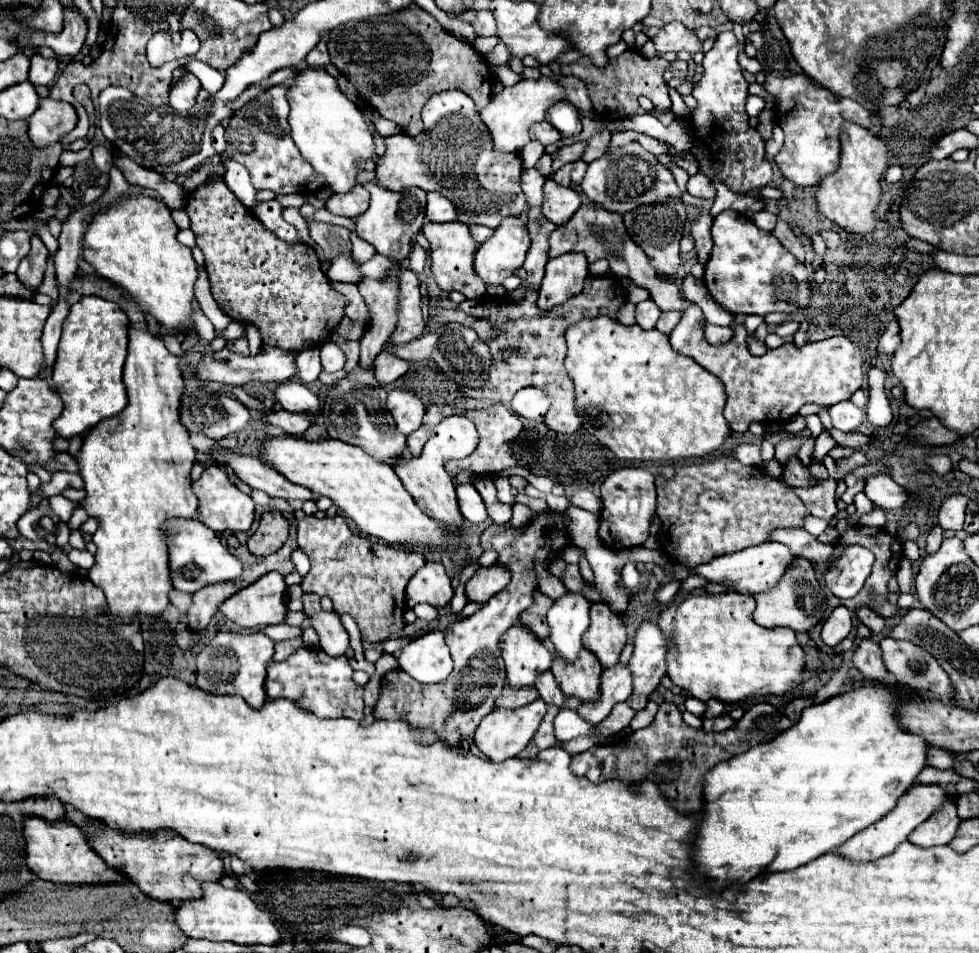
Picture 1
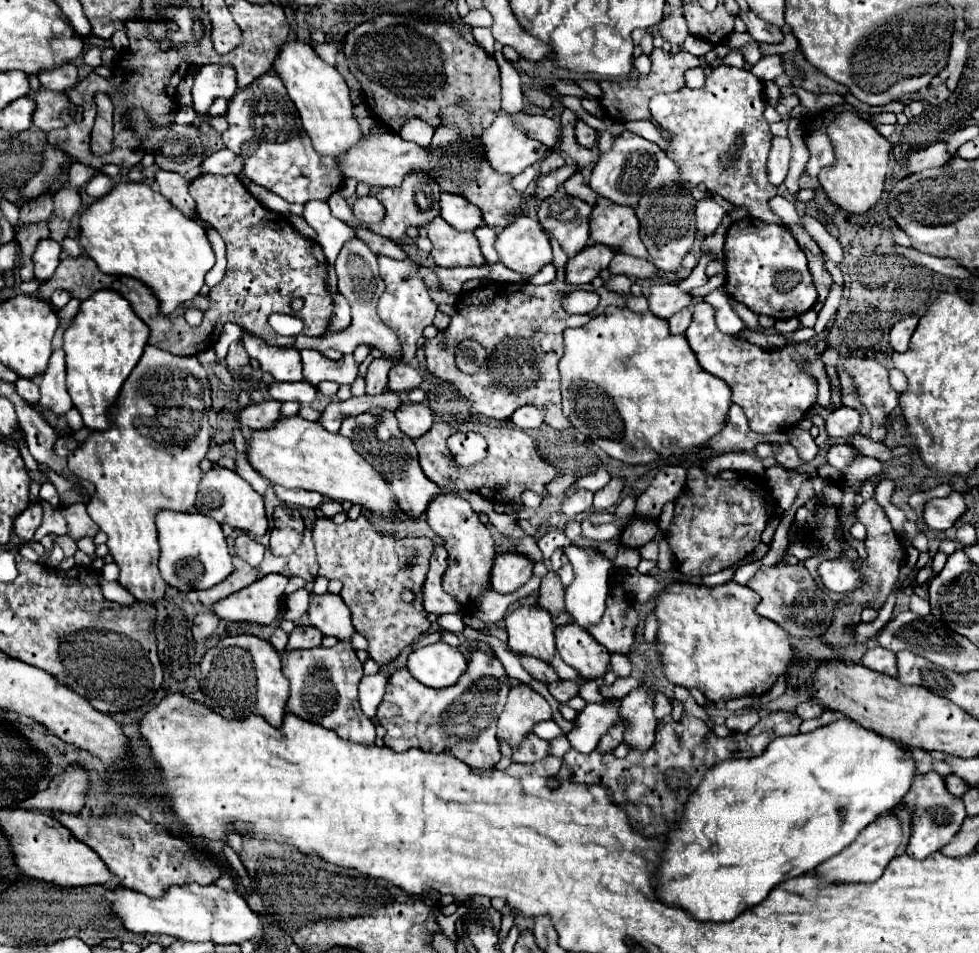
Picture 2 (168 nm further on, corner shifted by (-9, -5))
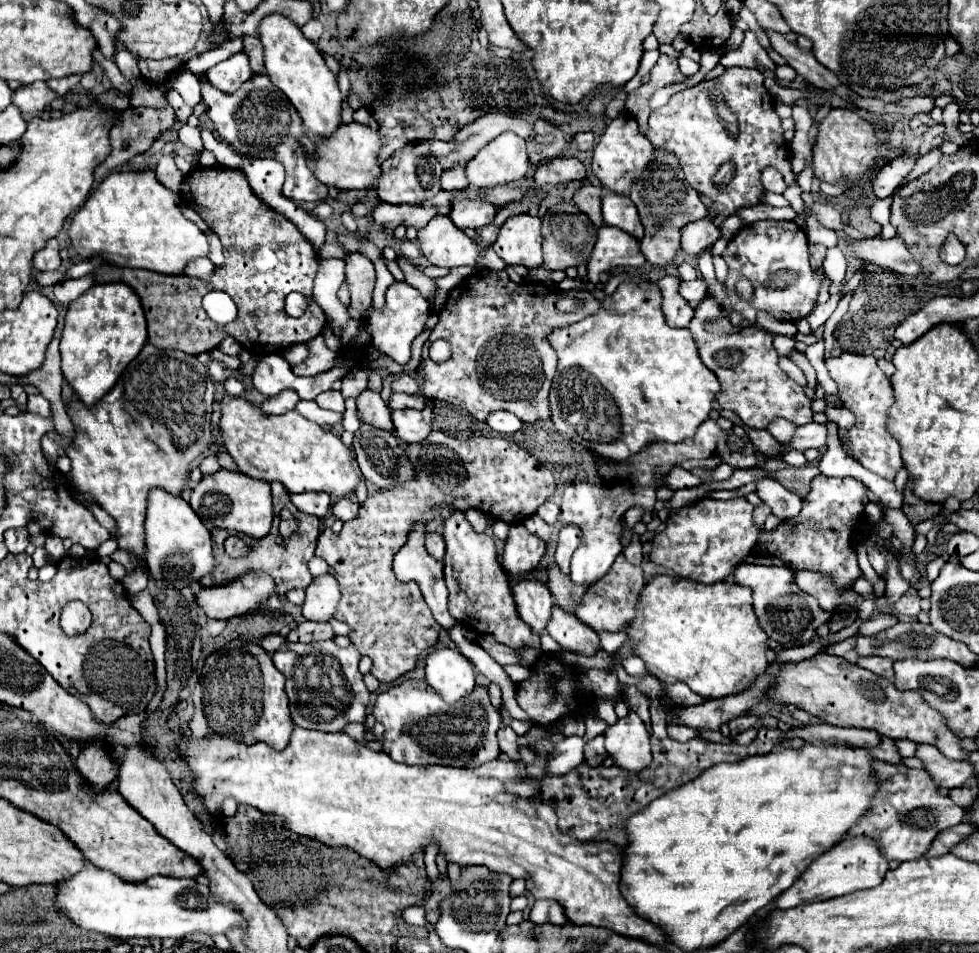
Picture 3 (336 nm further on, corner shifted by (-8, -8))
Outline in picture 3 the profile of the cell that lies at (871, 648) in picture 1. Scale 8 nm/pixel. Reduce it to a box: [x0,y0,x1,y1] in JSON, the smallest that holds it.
[857,656,893,680]

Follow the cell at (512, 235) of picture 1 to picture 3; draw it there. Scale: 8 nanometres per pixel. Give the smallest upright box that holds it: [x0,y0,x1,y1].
[493,214,543,270]

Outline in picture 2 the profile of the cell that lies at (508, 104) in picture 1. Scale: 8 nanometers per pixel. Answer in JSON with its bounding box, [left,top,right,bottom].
[482,111,550,175]

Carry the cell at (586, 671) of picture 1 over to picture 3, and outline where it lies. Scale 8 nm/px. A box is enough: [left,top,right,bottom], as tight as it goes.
[547,606,601,656]

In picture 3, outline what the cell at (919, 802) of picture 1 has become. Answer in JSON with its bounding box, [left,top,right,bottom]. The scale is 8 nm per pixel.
[771,836,889,910]

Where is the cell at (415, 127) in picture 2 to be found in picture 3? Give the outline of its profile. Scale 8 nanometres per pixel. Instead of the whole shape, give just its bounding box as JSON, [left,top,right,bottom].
[429,112,533,170]

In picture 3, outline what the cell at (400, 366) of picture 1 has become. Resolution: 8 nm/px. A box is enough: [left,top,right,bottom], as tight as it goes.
[391,374,419,394]

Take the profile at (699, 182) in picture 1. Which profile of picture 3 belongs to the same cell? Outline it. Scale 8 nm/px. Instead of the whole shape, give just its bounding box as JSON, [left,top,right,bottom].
[681,218,719,256]

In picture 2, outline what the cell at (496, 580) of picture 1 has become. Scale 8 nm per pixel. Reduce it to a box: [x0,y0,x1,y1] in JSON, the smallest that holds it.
[490,553,534,593]

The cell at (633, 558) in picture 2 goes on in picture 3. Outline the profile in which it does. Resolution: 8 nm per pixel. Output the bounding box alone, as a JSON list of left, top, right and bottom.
[575,554,645,632]

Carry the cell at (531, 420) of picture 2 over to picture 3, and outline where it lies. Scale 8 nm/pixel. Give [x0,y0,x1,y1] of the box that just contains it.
[487,410,523,434]

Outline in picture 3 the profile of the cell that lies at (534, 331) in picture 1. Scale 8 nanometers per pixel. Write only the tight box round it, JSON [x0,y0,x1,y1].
[419,270,599,422]

